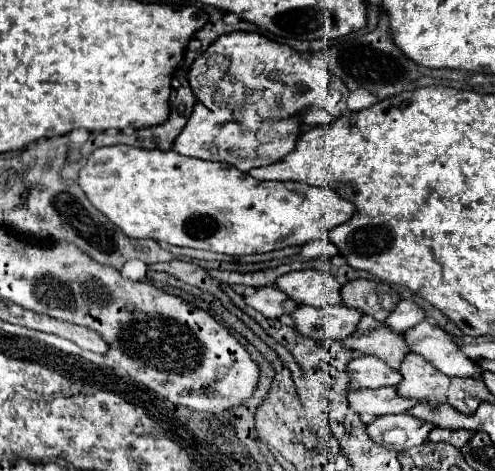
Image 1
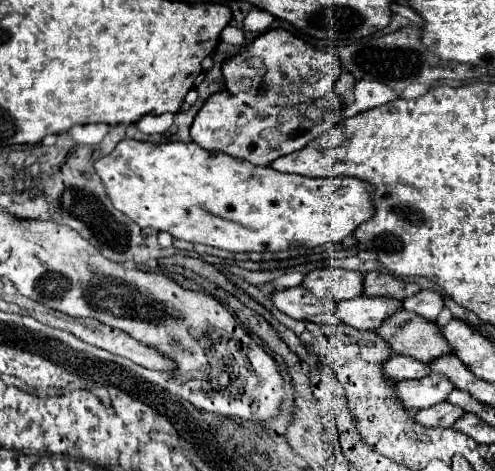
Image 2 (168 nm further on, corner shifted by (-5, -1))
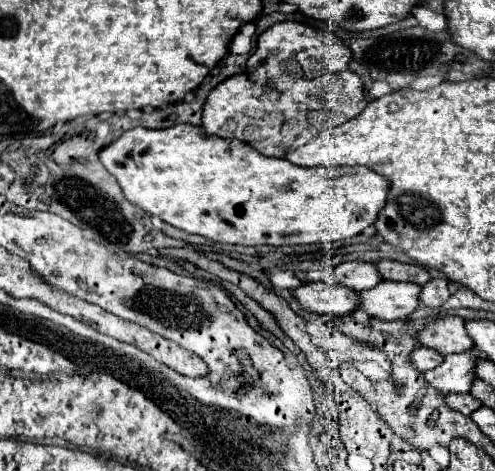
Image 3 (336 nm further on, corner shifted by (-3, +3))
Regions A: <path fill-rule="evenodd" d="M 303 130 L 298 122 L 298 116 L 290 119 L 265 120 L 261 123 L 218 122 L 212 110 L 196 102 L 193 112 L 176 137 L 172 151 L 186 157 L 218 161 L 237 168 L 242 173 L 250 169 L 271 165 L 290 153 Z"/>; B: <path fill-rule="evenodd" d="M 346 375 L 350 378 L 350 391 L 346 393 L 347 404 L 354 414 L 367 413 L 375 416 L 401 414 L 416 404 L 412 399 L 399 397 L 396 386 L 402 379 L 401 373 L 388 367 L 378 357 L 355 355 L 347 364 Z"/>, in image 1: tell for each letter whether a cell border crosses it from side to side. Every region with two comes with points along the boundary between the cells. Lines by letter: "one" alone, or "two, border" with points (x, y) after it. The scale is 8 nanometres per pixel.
A: one
B: two, border (395, 387), (372, 388), (350, 388)

